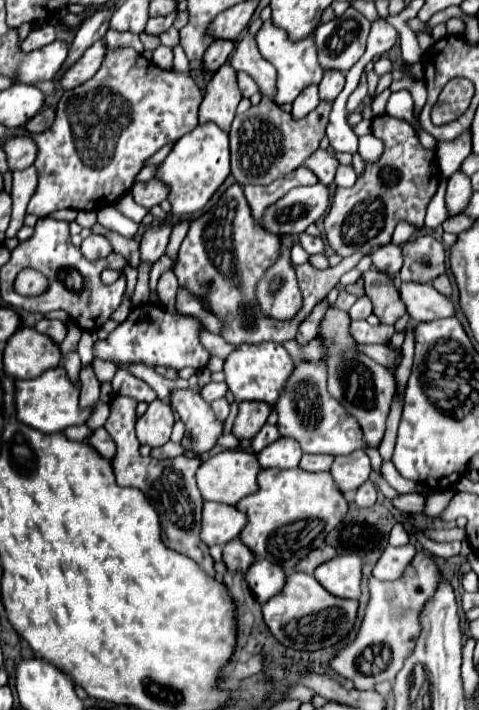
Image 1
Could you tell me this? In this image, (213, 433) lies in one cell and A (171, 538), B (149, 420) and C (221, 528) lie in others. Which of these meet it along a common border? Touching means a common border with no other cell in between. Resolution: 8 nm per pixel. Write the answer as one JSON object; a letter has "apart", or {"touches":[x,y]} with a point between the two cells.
{"A":{"touches":[192,455]},"B":{"touches":[172,409]},"C":"apart"}

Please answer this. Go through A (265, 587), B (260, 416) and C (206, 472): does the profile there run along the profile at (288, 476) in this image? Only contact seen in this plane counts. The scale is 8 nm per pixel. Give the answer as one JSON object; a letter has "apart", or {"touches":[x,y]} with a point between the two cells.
{"A":{"touches":[272,563]},"B":"apart","C":{"touches":[255,491]}}

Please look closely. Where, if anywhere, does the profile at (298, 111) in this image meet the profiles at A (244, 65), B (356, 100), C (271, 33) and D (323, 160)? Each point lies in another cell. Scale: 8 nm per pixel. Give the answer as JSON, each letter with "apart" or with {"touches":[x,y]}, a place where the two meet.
{"A":"apart","B":"apart","C":{"touches":[303,89]},"D":"apart"}

